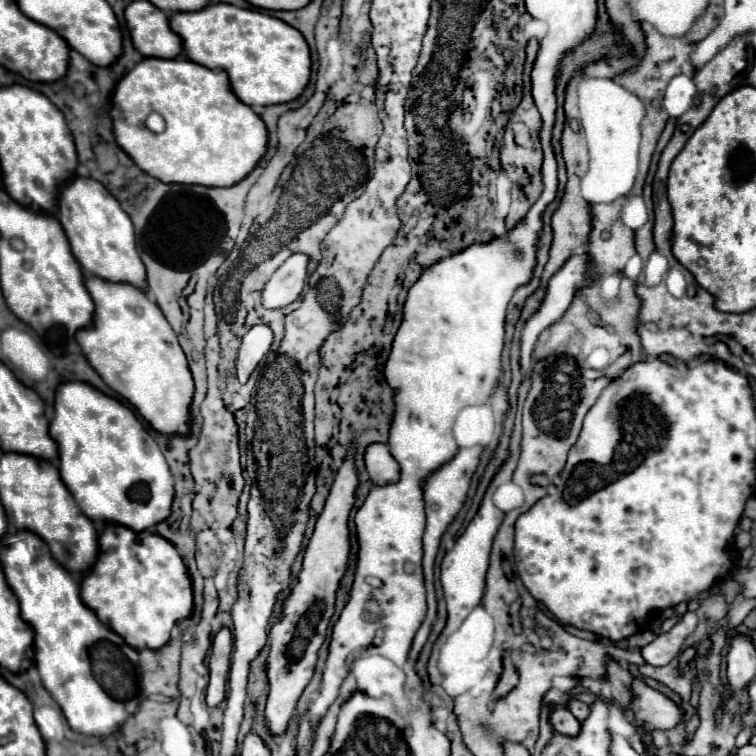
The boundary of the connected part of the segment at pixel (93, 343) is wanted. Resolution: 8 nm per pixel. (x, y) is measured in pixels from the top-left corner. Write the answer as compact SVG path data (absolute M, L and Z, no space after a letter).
M85 276L85 288L95 302L95 312L91 326L77 330L75 338L89 364L105 384L121 398L129 400L157 432L187 434L193 378L177 334L165 320L161 308L149 300L145 290L127 282Z

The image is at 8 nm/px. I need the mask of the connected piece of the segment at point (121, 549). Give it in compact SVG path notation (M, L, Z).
M105 522L99 556L81 582L81 600L95 616L133 648L157 650L167 644L171 628L193 610L191 582L173 544L153 532L133 532Z

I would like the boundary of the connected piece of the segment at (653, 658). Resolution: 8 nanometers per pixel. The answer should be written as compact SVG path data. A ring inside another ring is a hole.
M685 612L681 620L665 634L659 634L653 642L641 648L641 656L645 658L647 664L651 666L665 666L669 664L683 648L685 638L695 630L697 626L697 614L695 612Z

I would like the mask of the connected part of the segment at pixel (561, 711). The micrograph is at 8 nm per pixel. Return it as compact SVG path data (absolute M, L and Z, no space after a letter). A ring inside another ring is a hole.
M557 704L549 706L549 722L565 736L575 736L579 732L579 720L567 708L557 708Z

